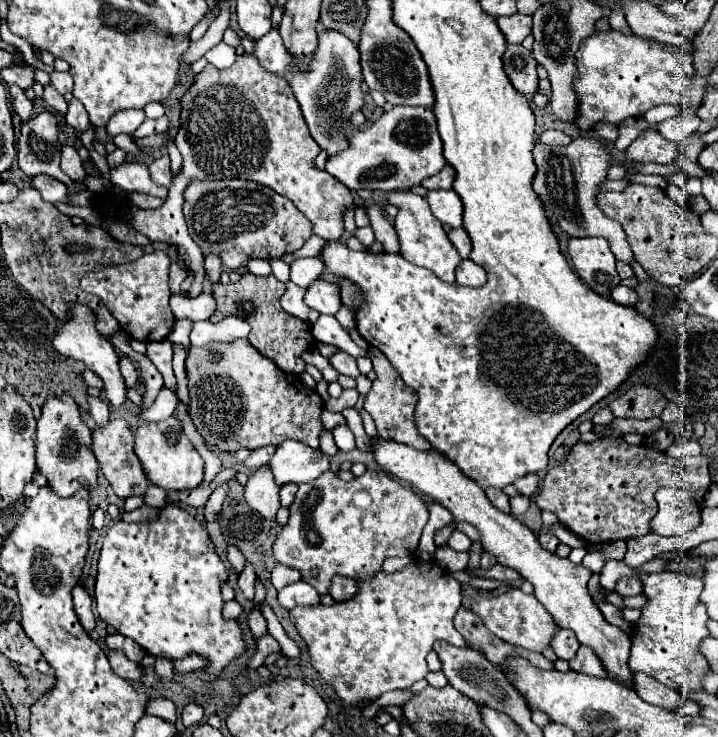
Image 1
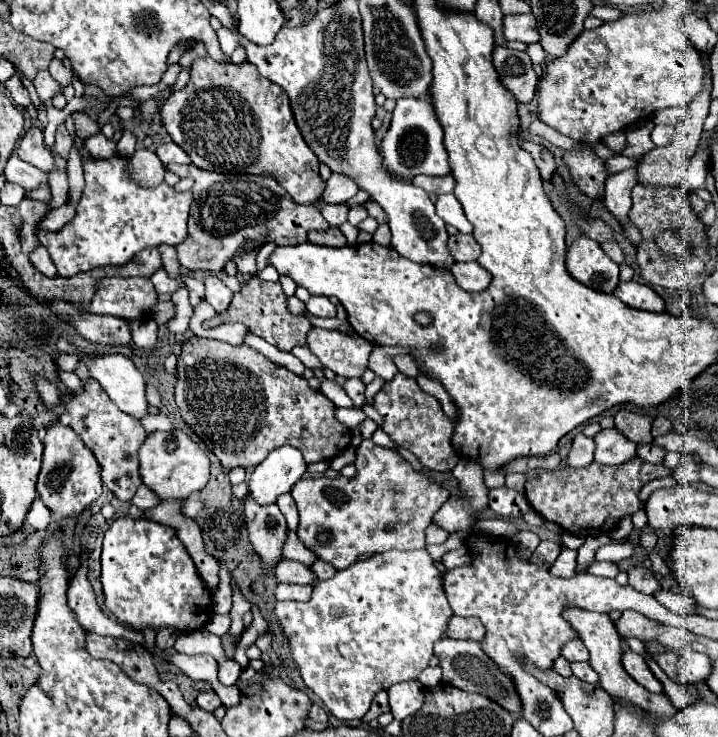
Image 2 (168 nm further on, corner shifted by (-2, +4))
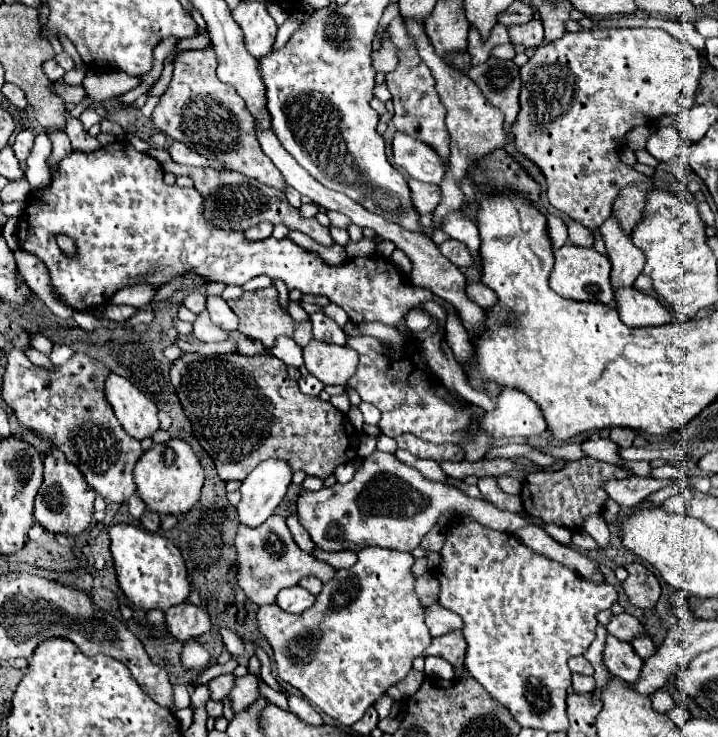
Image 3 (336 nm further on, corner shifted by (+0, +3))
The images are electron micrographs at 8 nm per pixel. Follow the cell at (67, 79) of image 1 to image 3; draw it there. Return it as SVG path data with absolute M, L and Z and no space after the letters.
M50 59L50 61L46 61L44 65L42 65L42 71L46 73L46 77L50 79L50 81L58 81L58 79L62 79L62 75L64 75L64 69L54 61L54 59Z

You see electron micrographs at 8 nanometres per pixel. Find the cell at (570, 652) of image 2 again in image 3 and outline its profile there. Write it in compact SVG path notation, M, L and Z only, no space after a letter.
M572 657L568 659L568 667L572 673L582 673L582 675L594 675L594 669L590 665L590 661L586 661L586 657Z

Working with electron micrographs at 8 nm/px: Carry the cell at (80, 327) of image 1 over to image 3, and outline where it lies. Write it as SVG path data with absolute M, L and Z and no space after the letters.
M110 373L106 379L106 399L130 437L142 441L158 431L156 405L132 383L128 383L128 379Z

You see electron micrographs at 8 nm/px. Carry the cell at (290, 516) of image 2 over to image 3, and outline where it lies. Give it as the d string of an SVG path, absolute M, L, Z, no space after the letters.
M290 515L288 519L286 519L286 523L288 523L288 527L290 527L290 531L292 531L292 535L294 535L294 541L306 551L306 553L314 553L316 551L316 545L312 543L312 539L310 539L310 535L300 527L300 523L298 523L298 517L296 515Z

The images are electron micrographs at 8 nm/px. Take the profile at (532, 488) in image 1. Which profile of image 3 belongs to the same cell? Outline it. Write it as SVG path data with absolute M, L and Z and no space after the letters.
M500 475L500 477L496 477L496 481L498 481L498 487L508 495L520 495L520 491L522 491L522 481L518 481L516 477Z

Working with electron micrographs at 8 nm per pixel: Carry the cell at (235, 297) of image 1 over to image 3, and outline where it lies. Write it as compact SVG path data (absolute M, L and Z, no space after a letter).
M272 285L266 287L266 289L244 293L240 299L230 299L228 305L236 313L236 317L240 319L238 331L244 333L246 337L262 341L262 345L266 345L266 347L272 347L278 335L290 335L300 347L306 347L310 343L310 339L312 339L312 327L310 327L310 323L308 321L304 321L304 323L292 321L290 315L286 315L282 311L282 307L278 303L278 291Z

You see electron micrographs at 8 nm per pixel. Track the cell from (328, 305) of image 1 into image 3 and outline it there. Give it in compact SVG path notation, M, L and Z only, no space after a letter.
M312 313L310 323L312 323L312 339L316 339L316 341L344 345L348 339L346 333L332 319L328 319L322 313Z

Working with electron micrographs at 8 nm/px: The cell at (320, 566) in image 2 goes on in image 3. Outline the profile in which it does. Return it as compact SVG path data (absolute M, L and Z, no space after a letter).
M278 515L268 517L258 529L250 527L238 527L236 533L236 581L238 587L244 591L246 599L262 605L276 603L276 595L280 589L294 587L304 575L316 575L320 581L330 581L336 573L334 567L330 567L324 561L318 561L316 557L304 553L292 539L292 533L286 525L286 521Z

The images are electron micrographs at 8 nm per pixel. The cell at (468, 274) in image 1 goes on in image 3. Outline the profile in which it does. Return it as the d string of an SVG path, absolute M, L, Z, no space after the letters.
M484 283L468 285L468 287L466 287L466 295L468 295L474 303L478 303L484 311L488 311L490 307L494 307L494 305L496 305L496 301L498 301L496 293L494 293L490 287L486 287Z

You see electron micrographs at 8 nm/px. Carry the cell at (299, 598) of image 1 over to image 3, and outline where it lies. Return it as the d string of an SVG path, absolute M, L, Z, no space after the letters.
M288 587L278 593L278 607L288 613L302 613L314 605L314 595L304 591L304 587Z

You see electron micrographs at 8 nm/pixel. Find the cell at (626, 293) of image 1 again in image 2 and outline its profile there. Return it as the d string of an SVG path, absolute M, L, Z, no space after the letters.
M634 280L630 282L620 282L614 290L614 296L620 298L624 304L638 308L638 310L648 310L648 312L664 312L664 300L646 284L638 284Z

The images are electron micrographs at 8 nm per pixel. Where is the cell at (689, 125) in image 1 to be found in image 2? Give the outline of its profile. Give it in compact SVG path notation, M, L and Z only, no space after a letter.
M656 124L652 130L652 142L656 146L666 146L672 142L674 136L674 126L664 126L664 124Z

